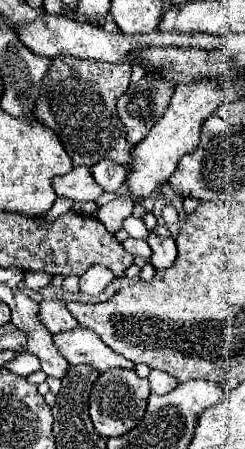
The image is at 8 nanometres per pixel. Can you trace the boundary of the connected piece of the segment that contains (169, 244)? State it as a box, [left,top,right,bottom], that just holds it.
[147,234,177,270]

